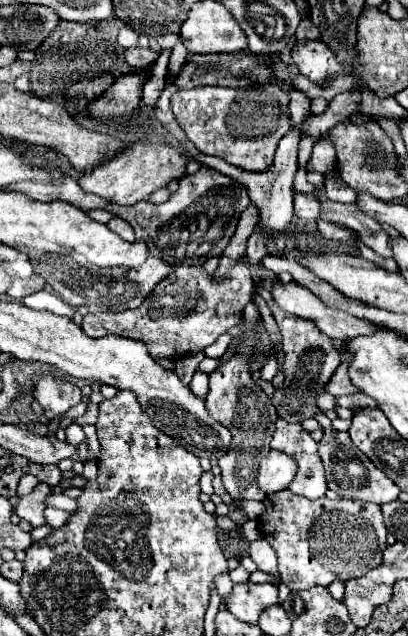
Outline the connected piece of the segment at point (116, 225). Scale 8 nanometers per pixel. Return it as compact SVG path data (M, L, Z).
M114 217L114 219L108 223L108 229L114 231L116 235L120 235L120 237L122 237L124 241L128 241L128 243L136 241L136 237L134 237L134 229L130 227L130 223L126 223L126 221L120 219L120 217Z

